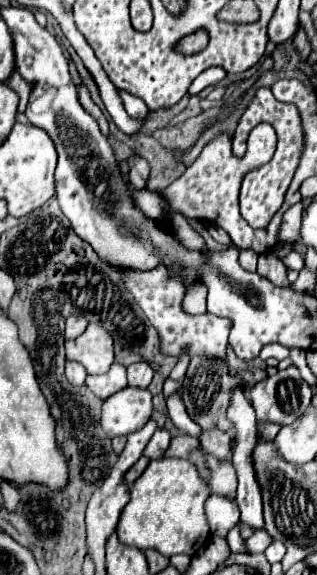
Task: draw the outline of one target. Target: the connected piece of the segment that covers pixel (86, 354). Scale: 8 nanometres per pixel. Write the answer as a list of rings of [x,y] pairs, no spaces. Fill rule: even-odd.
[[[90,324],[84,334],[66,340],[66,360],[80,362],[88,374],[108,372],[114,360],[112,336],[98,324]]]

